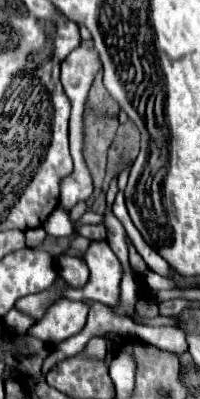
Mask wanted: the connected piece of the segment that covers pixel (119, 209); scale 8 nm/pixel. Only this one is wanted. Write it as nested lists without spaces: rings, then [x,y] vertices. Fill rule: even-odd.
[[[122,190],[116,194],[116,200],[114,200],[114,204],[112,204],[112,212],[114,212],[114,216],[122,222],[124,228],[128,228],[128,226],[132,224],[130,216],[128,216],[128,212],[126,212],[126,206],[124,206],[124,192],[122,192]]]

